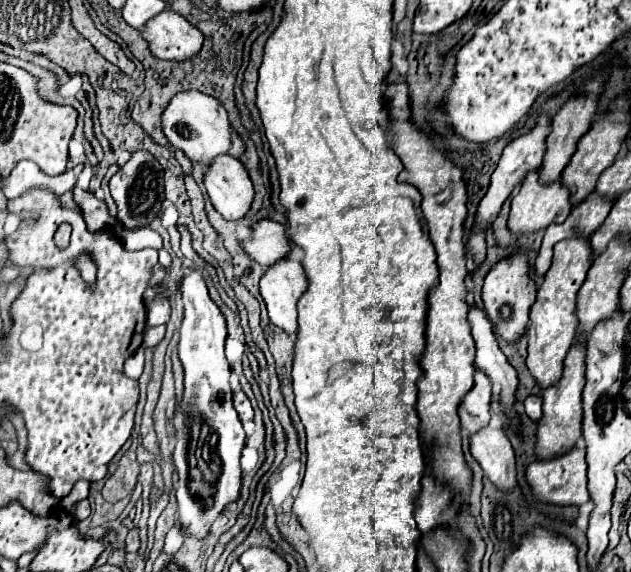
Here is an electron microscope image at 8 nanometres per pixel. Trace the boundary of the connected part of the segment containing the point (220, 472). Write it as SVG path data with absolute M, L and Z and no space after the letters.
M191 270L177 282L183 302L183 322L179 328L179 360L185 372L185 390L175 406L175 450L173 464L177 472L177 504L183 530L197 538L205 538L213 520L239 498L241 488L241 448L245 432L231 402L229 374L231 366L225 358L227 324L211 300L207 284L199 270Z

